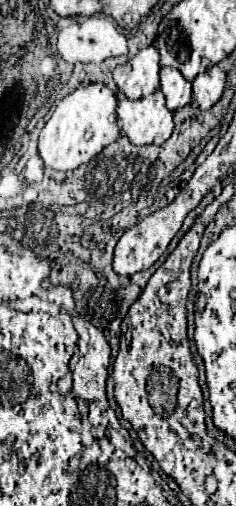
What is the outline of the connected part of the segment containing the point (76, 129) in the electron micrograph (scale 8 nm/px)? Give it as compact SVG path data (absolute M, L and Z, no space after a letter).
M81 84L75 92L65 96L39 136L39 154L45 166L53 170L75 170L115 142L121 136L115 108L117 98L105 84Z

